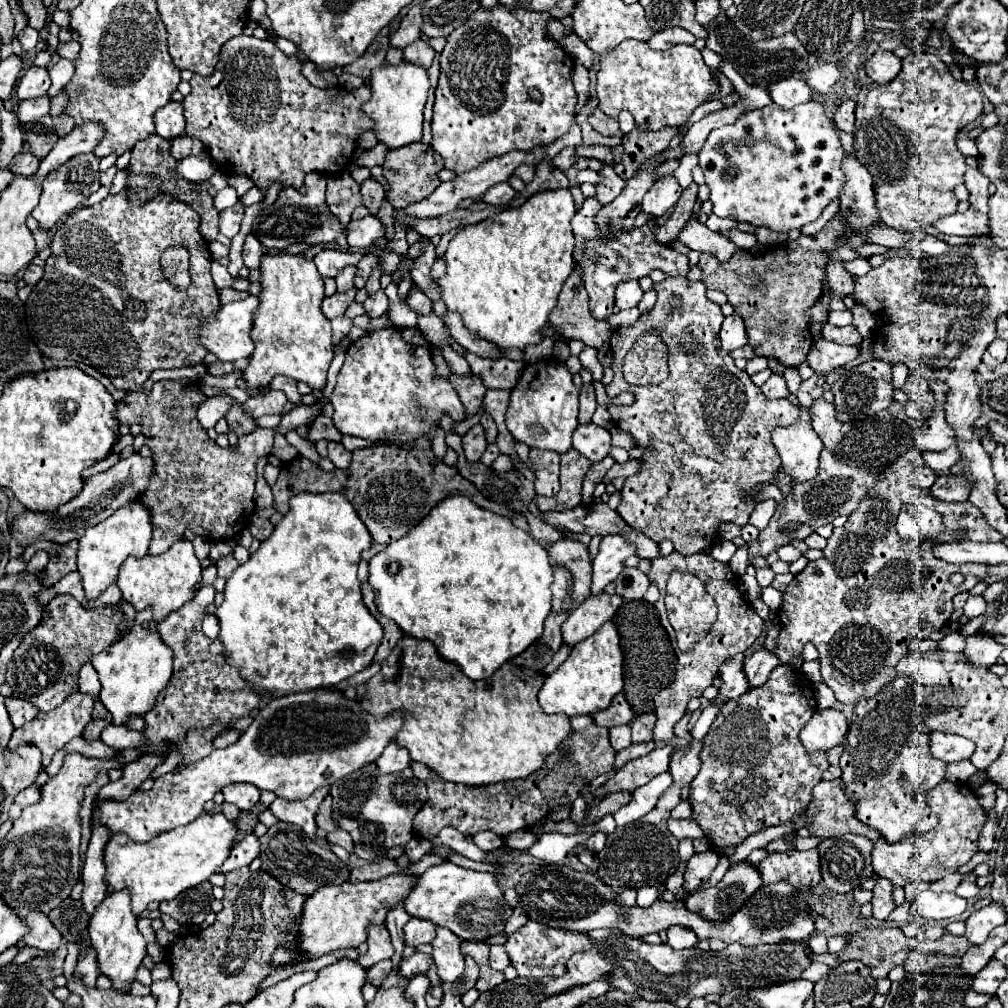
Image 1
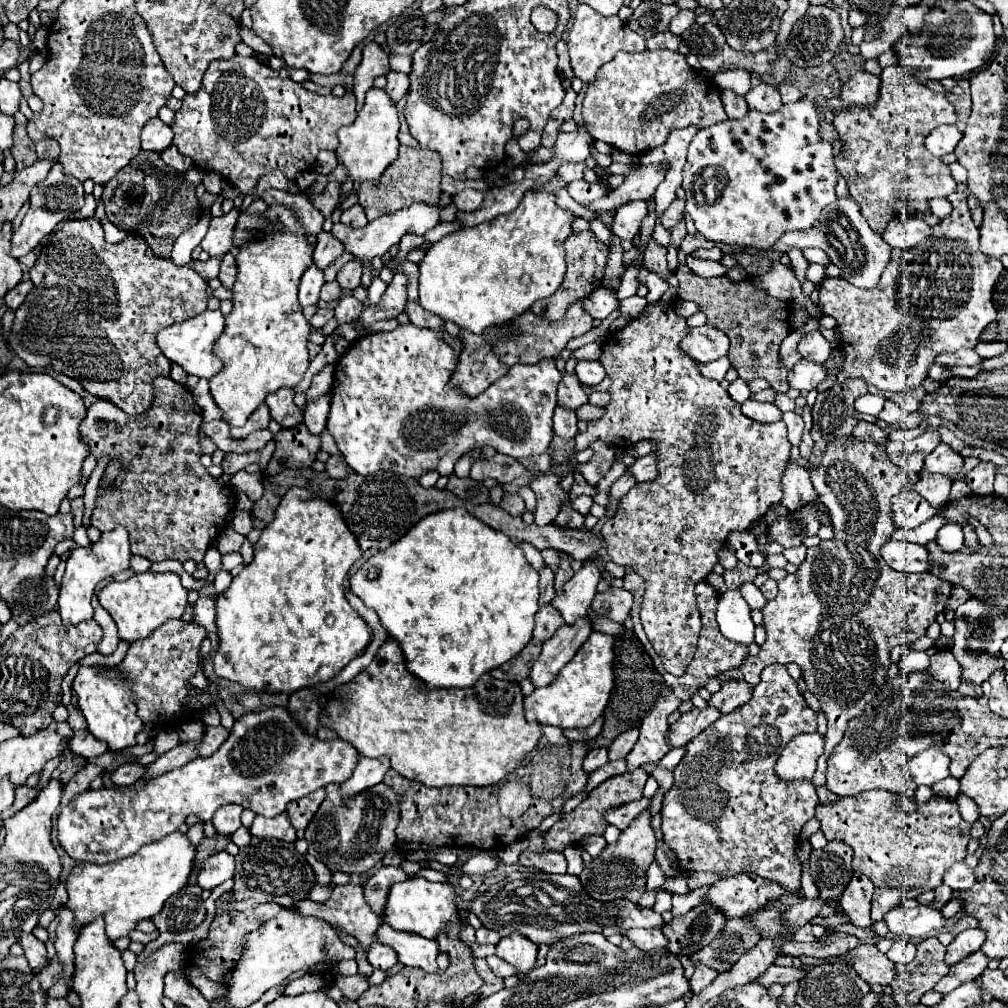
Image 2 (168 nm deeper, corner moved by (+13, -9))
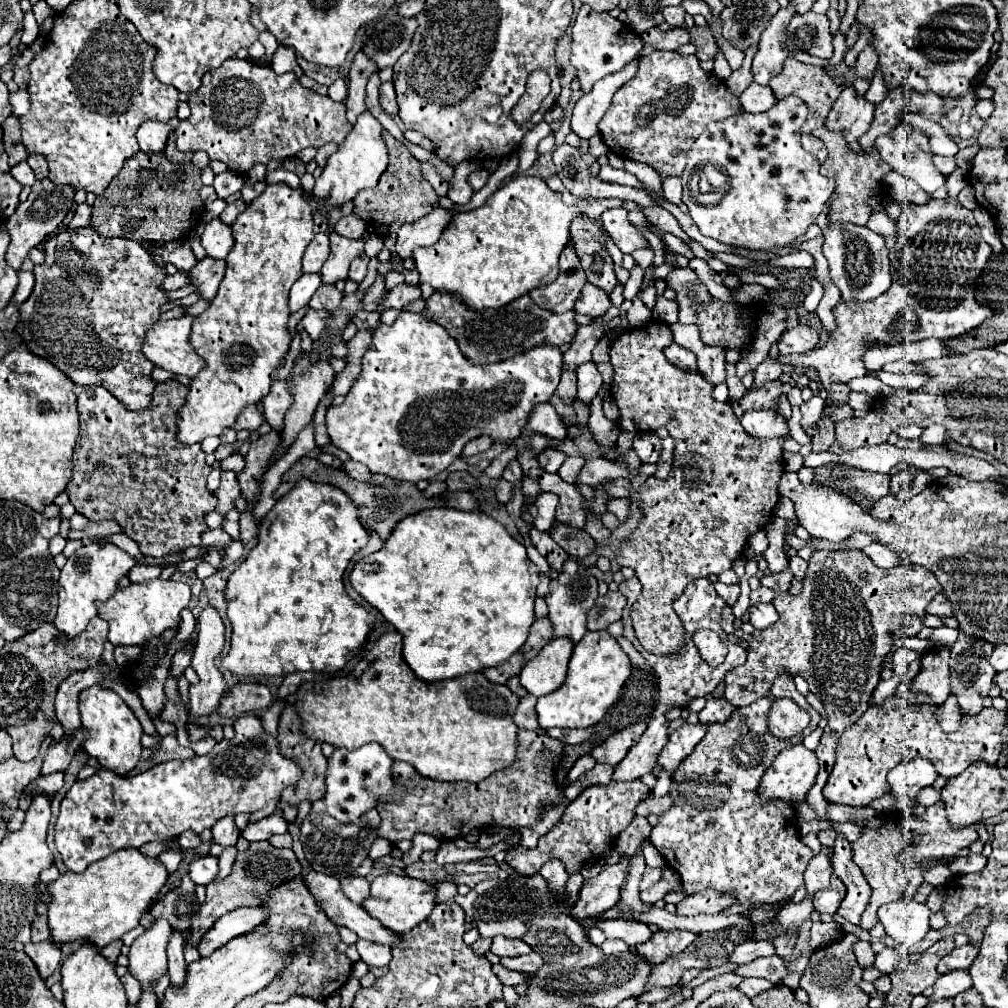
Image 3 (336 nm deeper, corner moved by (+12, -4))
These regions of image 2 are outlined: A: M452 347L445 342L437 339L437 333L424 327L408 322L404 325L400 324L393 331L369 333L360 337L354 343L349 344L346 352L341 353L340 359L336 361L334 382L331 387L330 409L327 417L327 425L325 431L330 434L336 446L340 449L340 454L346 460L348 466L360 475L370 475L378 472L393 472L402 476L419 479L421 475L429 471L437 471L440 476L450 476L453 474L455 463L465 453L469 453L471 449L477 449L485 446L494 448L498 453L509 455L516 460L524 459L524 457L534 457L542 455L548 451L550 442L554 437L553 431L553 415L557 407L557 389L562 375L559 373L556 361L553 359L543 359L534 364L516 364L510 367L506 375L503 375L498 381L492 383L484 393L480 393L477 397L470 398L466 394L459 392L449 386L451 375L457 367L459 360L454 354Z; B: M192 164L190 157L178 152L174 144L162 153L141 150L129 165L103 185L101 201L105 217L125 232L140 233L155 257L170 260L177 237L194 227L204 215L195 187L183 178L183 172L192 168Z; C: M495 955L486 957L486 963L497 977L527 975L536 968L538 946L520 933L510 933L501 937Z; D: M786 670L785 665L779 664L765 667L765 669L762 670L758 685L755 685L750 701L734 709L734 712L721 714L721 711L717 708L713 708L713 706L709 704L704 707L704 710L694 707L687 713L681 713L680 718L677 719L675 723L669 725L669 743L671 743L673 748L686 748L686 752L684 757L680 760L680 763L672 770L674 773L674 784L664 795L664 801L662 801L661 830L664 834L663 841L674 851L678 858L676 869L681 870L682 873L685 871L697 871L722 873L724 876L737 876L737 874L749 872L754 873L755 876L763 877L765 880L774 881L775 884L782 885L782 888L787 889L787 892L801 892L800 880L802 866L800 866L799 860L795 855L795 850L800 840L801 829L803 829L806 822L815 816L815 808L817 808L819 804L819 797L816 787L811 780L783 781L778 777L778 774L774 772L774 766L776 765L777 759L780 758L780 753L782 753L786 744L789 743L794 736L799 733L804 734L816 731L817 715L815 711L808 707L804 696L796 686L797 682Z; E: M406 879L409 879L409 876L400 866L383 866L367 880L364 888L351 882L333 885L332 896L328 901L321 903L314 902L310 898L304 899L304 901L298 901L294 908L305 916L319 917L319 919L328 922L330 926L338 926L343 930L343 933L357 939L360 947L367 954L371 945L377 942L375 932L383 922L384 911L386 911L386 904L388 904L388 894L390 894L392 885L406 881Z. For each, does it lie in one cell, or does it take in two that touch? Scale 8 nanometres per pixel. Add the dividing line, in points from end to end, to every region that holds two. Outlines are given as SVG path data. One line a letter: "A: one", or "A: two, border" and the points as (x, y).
A: one
B: two, border (160, 153), (159, 156), (170, 167), (182, 172)
C: two, border (495, 954), (511, 964), (518, 971), (518, 974)
D: two, border (721, 714), (712, 724), (683, 746)
E: two, border (363, 888), (363, 896), (367, 905), (382, 920)

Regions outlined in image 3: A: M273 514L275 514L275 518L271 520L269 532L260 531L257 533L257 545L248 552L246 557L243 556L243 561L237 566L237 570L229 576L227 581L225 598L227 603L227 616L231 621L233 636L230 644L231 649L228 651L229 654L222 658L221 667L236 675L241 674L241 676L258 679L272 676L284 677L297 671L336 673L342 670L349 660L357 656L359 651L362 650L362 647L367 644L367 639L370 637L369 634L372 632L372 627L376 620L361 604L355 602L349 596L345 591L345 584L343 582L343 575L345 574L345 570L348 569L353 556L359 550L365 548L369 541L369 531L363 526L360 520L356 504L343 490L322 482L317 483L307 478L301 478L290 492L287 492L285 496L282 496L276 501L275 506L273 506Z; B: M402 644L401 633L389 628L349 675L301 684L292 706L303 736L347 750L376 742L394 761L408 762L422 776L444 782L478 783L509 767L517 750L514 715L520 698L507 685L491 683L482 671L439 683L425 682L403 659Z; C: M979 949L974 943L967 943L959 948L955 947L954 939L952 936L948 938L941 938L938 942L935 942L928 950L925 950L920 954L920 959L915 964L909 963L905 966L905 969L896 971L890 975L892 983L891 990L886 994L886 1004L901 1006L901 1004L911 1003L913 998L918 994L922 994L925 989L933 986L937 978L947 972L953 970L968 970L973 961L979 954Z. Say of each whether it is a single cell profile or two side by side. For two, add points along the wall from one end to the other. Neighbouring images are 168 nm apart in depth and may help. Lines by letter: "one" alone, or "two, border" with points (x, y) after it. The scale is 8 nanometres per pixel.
A: one
B: one
C: two, border (955, 948), (947, 953), (936, 965), (939, 975)

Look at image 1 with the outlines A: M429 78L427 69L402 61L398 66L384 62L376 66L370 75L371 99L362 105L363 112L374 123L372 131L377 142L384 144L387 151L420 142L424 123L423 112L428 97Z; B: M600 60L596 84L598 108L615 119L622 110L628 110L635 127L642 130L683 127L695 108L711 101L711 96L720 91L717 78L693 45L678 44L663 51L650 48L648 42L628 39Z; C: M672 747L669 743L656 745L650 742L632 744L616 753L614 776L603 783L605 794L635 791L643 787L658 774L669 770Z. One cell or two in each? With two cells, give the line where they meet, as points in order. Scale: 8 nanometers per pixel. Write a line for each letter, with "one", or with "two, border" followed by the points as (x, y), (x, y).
A: one
B: one
C: two, border (656, 747), (645, 755), (630, 759), (614, 771)

